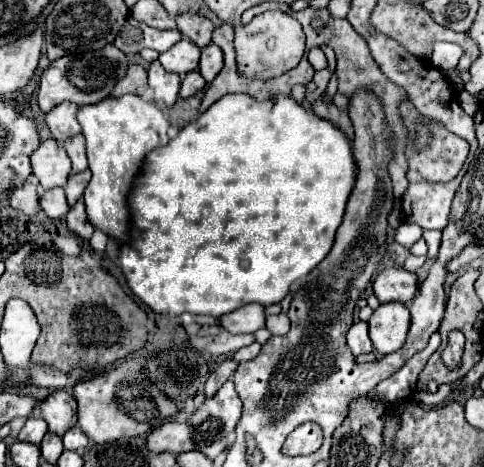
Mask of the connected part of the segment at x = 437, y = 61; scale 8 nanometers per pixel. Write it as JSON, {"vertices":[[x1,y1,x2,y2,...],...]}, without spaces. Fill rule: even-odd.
{"vertices":[[433,43,433,67,443,69,455,69,459,59,463,55,463,49,455,43]]}

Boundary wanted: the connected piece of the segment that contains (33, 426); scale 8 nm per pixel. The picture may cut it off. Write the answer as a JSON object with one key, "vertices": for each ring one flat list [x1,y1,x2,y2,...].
{"vertices":[[29,417,27,423,23,425,23,429,19,431,19,437,17,437,17,439,39,445,45,433,47,433,47,423,45,423,43,419,33,419,33,417]]}

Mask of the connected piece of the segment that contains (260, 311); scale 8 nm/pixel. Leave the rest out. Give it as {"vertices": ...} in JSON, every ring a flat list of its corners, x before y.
{"vertices":[[249,303,221,317,221,325,231,333,255,333,265,327,265,319,265,307,261,307,259,303]]}

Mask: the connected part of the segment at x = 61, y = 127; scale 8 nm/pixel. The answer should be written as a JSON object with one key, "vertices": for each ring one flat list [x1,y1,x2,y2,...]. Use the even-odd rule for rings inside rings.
{"vertices":[[65,101,57,107,53,107,53,111,49,111,45,115,45,123,57,141,65,141,65,139,71,139,73,135,81,133,81,127,75,119,77,109,79,109,79,105]]}

